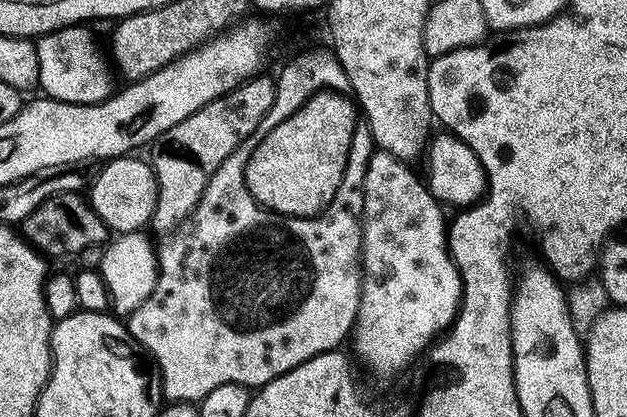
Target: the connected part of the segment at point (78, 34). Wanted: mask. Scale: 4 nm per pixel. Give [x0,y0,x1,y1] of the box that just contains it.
[36,24,113,104]

